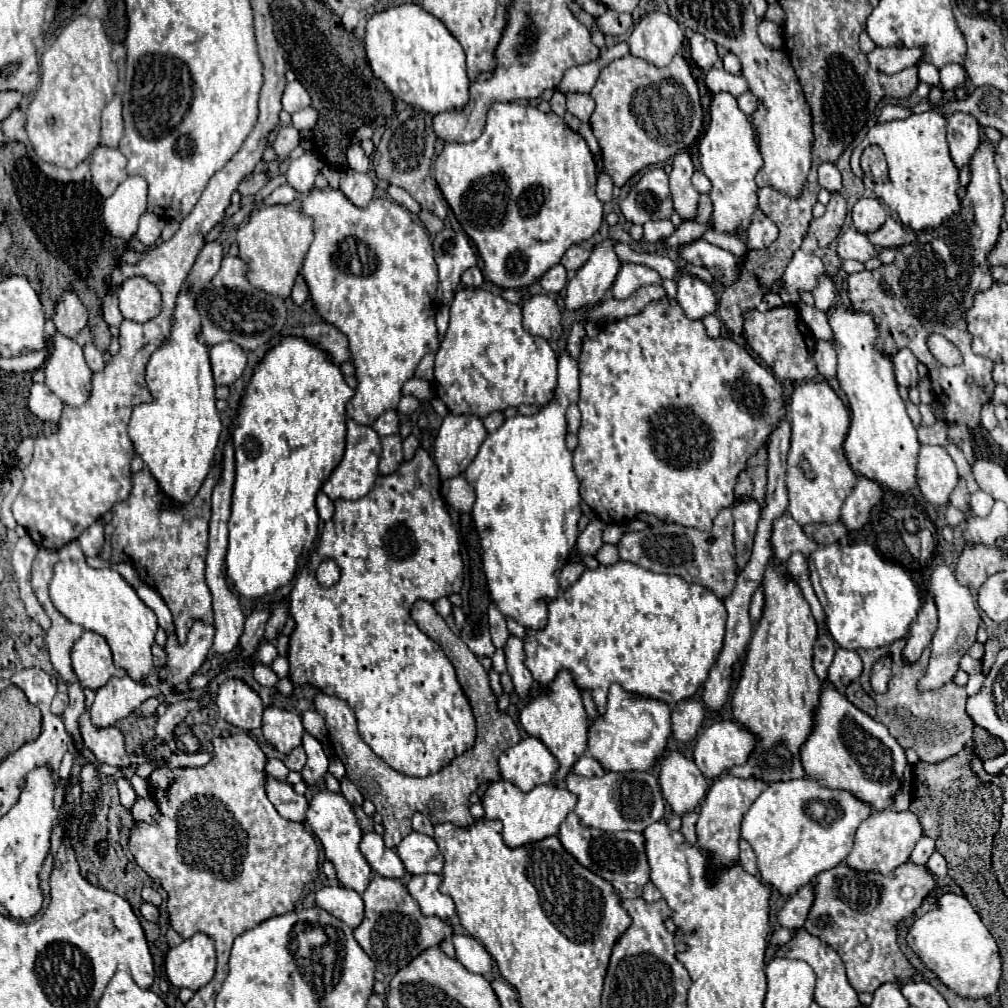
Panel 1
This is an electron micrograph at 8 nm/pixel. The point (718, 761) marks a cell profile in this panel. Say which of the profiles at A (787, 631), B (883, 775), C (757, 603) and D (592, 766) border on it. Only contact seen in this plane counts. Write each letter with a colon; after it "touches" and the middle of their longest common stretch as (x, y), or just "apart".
A: touches (753, 746)
B: apart
C: apart
D: apart

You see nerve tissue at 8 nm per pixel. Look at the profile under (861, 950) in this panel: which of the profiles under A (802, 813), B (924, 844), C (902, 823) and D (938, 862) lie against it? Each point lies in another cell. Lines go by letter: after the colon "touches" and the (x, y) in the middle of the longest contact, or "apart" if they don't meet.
A: touches (828, 869)
B: touches (916, 864)
C: touches (873, 872)
D: touches (930, 871)

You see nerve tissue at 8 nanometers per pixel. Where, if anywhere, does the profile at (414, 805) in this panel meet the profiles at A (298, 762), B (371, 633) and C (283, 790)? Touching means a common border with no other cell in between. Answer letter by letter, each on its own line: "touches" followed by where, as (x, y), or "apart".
A: apart
B: touches (458, 684)
C: apart

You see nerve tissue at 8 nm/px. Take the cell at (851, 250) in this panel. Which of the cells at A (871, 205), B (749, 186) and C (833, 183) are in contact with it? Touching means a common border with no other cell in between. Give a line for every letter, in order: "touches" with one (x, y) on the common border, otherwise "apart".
A: touches (859, 231)
B: apart
C: apart

